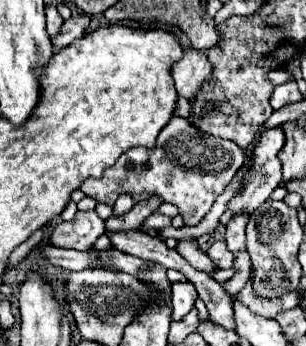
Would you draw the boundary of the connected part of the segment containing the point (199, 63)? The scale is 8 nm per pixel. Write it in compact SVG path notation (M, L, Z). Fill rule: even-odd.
M191 48L185 50L183 60L179 60L171 68L171 76L175 80L175 88L179 96L187 100L195 100L195 96L203 90L203 86L213 82L213 68L201 50Z

